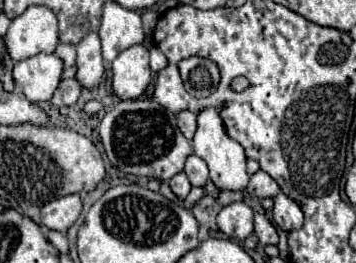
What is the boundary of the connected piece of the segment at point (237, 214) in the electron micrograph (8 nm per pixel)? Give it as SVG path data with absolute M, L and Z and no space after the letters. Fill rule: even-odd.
M243 201L229 203L219 211L217 225L227 237L243 241L253 233L253 209Z

